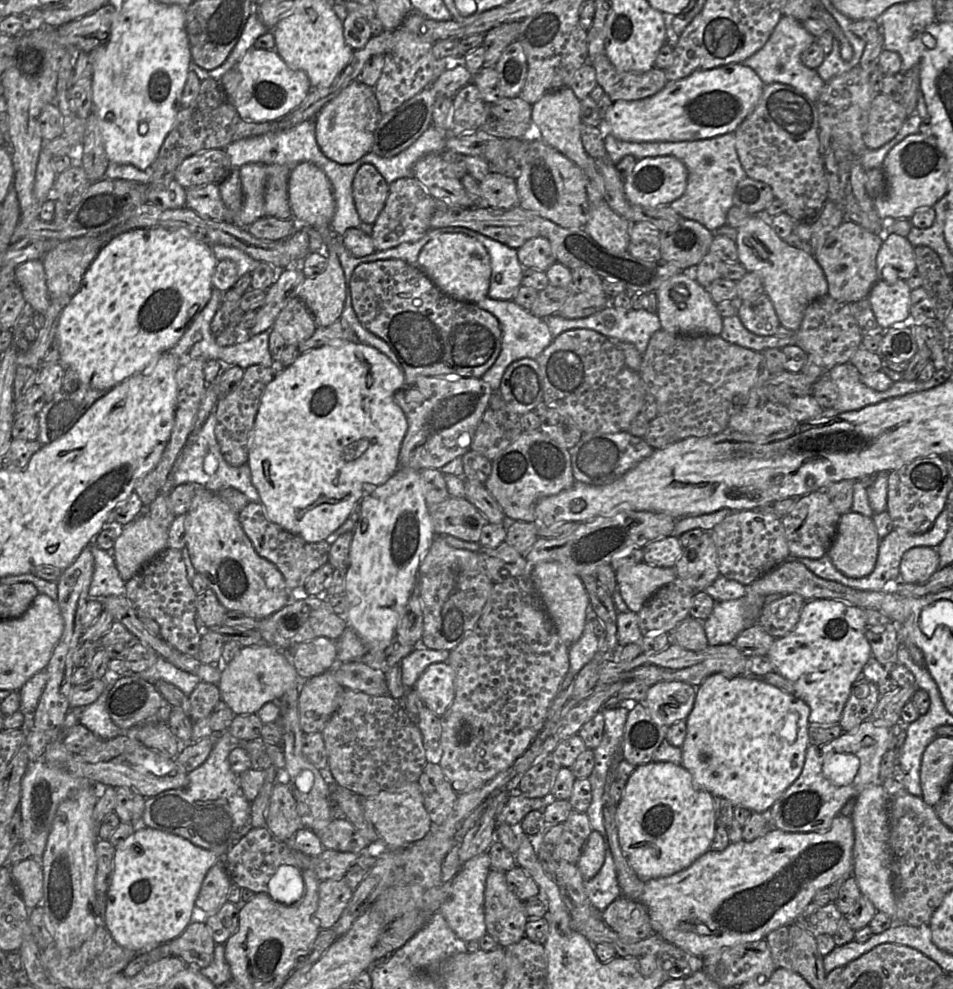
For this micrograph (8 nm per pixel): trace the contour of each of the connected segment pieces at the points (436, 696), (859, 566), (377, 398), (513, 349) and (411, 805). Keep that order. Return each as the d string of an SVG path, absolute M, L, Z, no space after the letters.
M448 661L431 664L413 687L424 705L442 717L454 701L455 671Z
M850 510L840 516L827 555L845 576L862 578L875 567L879 542L872 517Z
M361 342L330 344L312 349L301 355L292 365L266 387L250 435L247 464L251 481L260 496L268 518L286 531L297 535L306 542L315 543L327 540L349 517L353 507L364 495L387 482L399 469L399 452L408 429L405 413L395 401L395 394L405 385L403 370L376 348Z
M486 297L479 301L477 306L493 314L498 319L502 330L501 352L494 364L481 377L484 382L490 385L494 392L497 392L502 376L512 362L521 358L536 359L550 345L554 338L545 319L523 309L513 300L495 300Z
M410 782L399 789L362 797L362 807L366 818L372 823L388 849L406 847L422 839L431 829L432 822L425 809L418 782Z

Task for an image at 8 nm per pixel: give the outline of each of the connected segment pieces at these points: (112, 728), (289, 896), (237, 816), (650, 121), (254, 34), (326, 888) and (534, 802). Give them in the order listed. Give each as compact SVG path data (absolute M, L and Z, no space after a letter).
M107 671L103 677L105 681L103 692L95 702L84 707L79 715L78 723L85 726L101 740L110 740L123 733L123 730L118 728L110 719L106 710L108 692L113 684L121 677L121 675Z
M291 865L280 866L269 881L268 894L276 901L292 904L299 900L304 892L304 880L301 871Z
M227 730L219 734L205 762L188 773L186 787L146 798L143 823L150 828L179 835L218 857L225 856L252 827L251 802L242 792L239 775L231 770L229 764L229 754L239 746L239 741Z
M730 63L698 70L676 81L668 81L658 93L635 101L613 102L601 127L627 142L676 142L714 138L734 132L757 105L764 82L743 63Z
M253 11L242 30L242 33L231 51L226 61L214 70L204 70L196 65L192 60L190 63L190 70L193 71L200 81L207 78L213 78L220 81L223 75L241 60L245 53L254 48L255 41L269 30L265 27L263 22L260 20L256 11Z
M327 879L319 884L319 901L316 916L321 929L331 928L340 918L352 897L353 890L343 879Z
M514 793L503 807L497 818L497 823L506 823L512 827L519 827L524 817L531 811L543 809L555 801L551 794L543 798L527 798L519 793Z

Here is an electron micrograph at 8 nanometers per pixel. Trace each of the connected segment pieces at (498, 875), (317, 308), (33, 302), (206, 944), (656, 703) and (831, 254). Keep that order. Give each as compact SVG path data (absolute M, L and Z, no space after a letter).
M491 869L485 887L484 900L485 924L487 934L491 935L502 948L519 942L525 936L526 914L525 902L520 900L508 887L505 872Z
M334 253L325 255L328 259L326 270L314 278L306 278L298 293L313 314L317 327L326 327L338 320L346 298L345 276L340 261Z
M42 260L27 261L15 268L16 283L22 291L27 307L44 315L50 303Z
M191 921L178 938L168 943L170 955L179 957L188 967L198 970L212 962L215 946L209 927L196 921Z
M661 681L651 685L647 691L644 705L650 716L658 724L670 727L678 721L686 721L696 696L696 687L680 681Z
M844 221L826 238L814 257L824 271L828 282L828 295L846 303L867 298L877 278L876 257L883 237L876 235L852 221Z

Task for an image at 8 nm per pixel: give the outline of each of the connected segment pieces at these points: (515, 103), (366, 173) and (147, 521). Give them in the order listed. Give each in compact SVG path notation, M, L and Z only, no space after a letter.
M521 97L503 98L488 106L488 116L480 129L501 139L523 138L531 123L531 104Z
M364 164L352 183L354 204L360 220L373 225L384 208L389 184L371 164Z
M143 511L121 527L112 548L117 569L126 582L158 552L167 547L168 529L161 527Z

